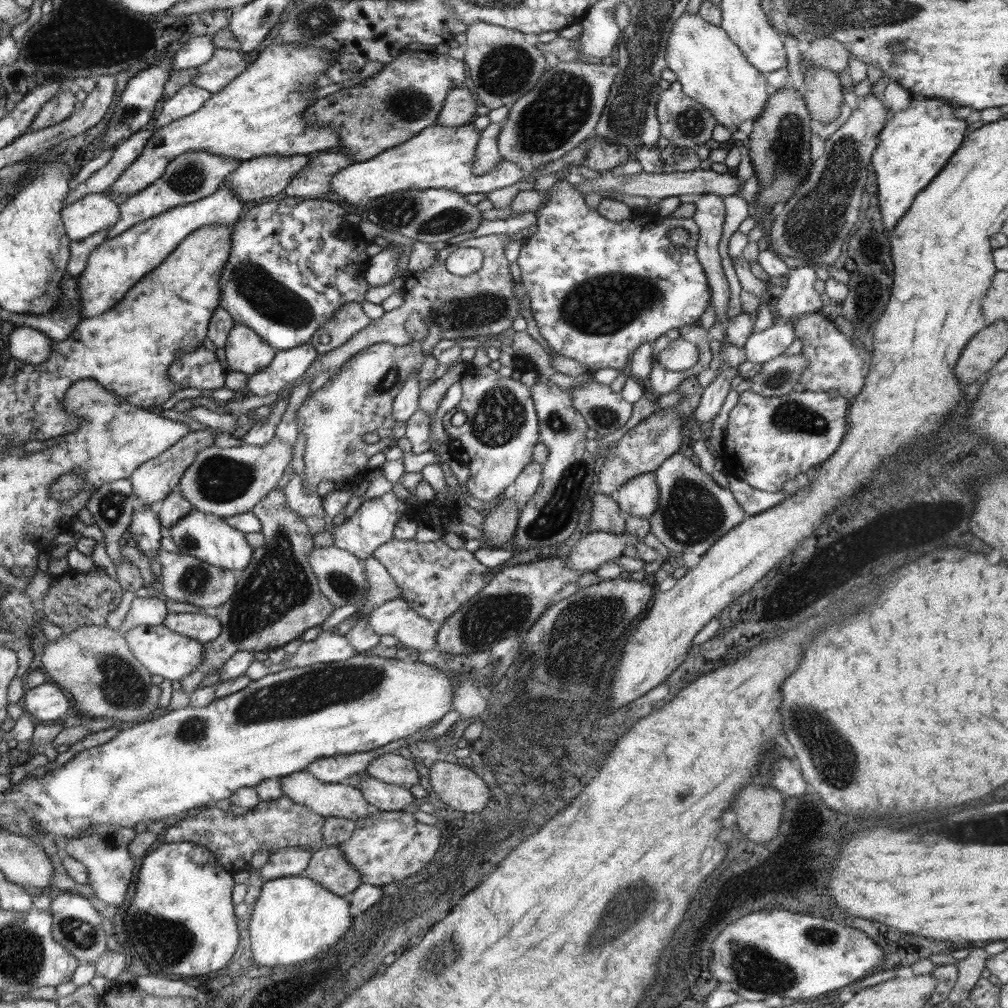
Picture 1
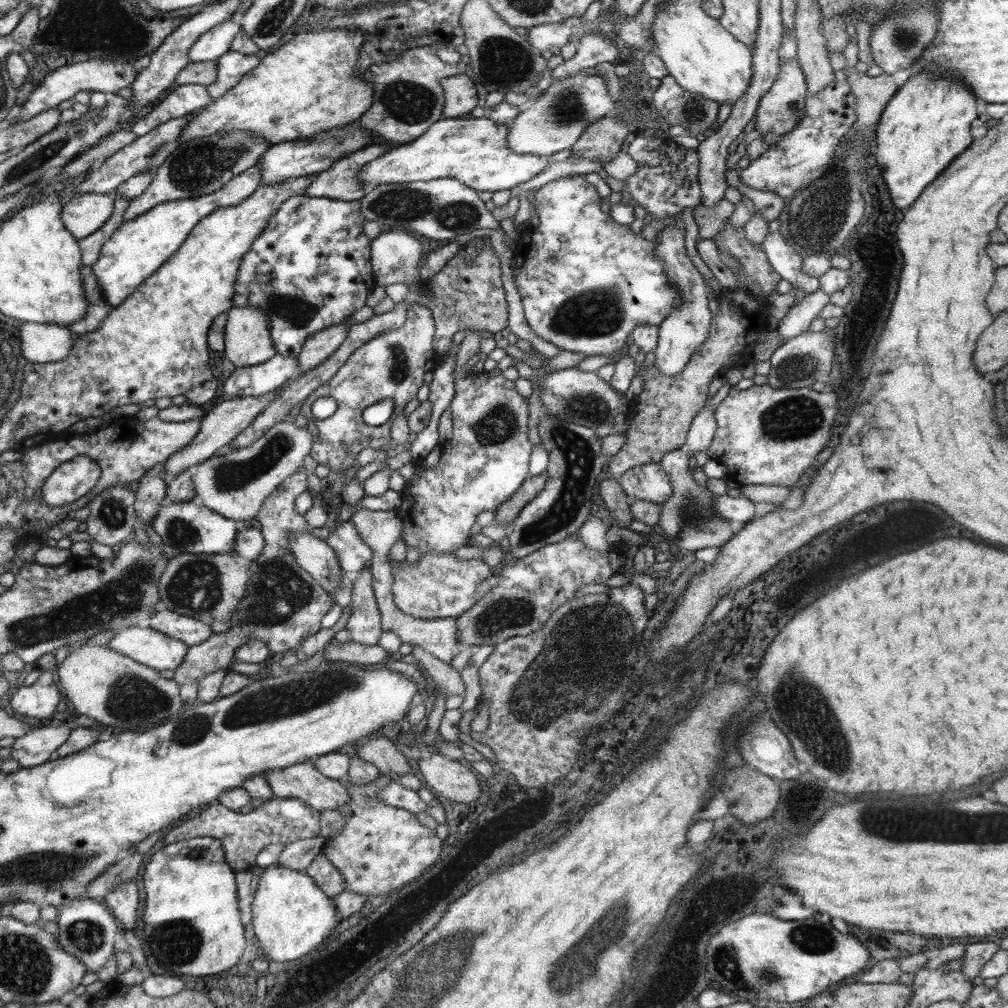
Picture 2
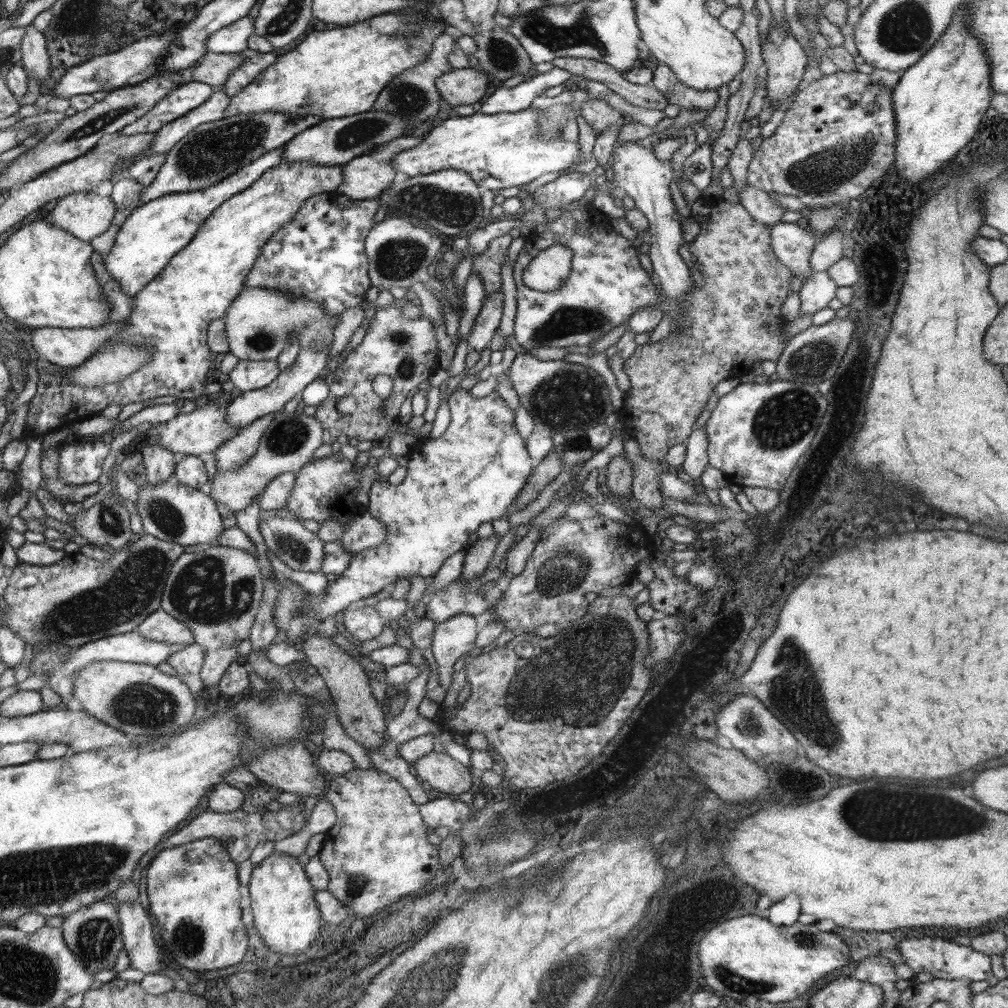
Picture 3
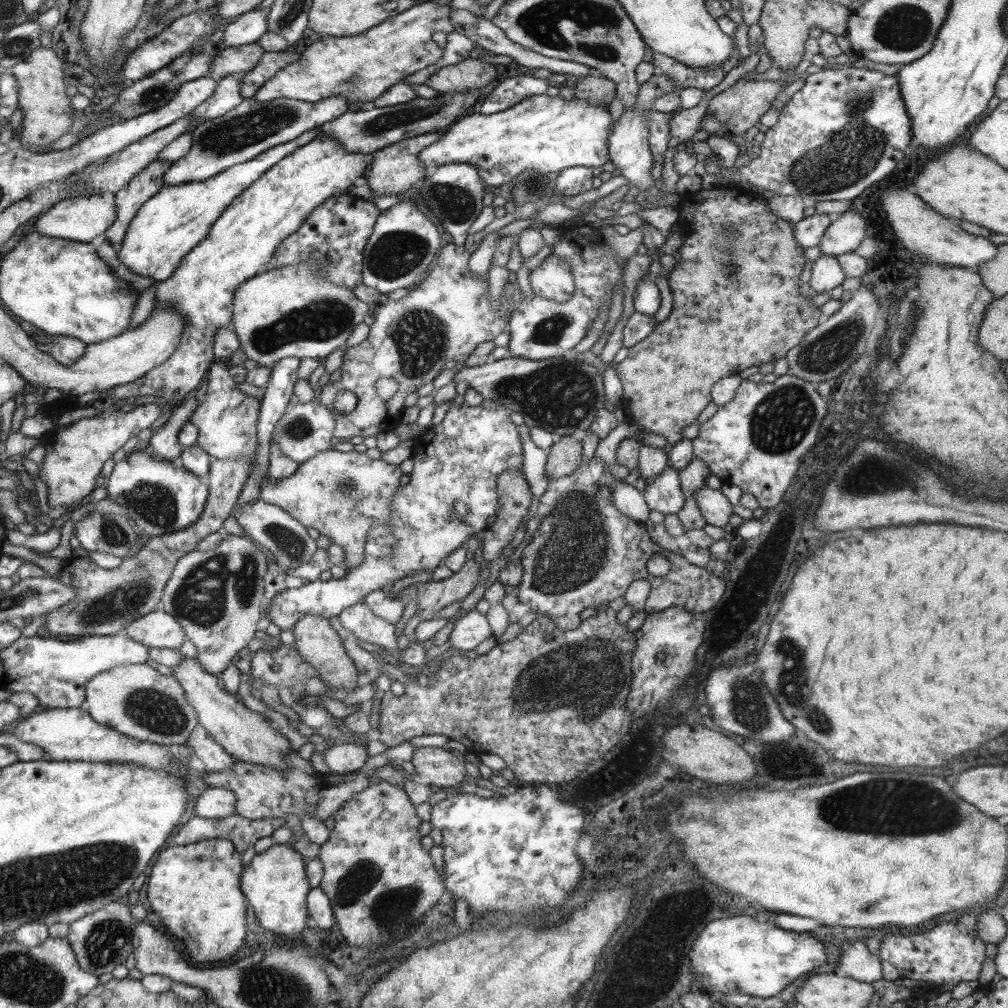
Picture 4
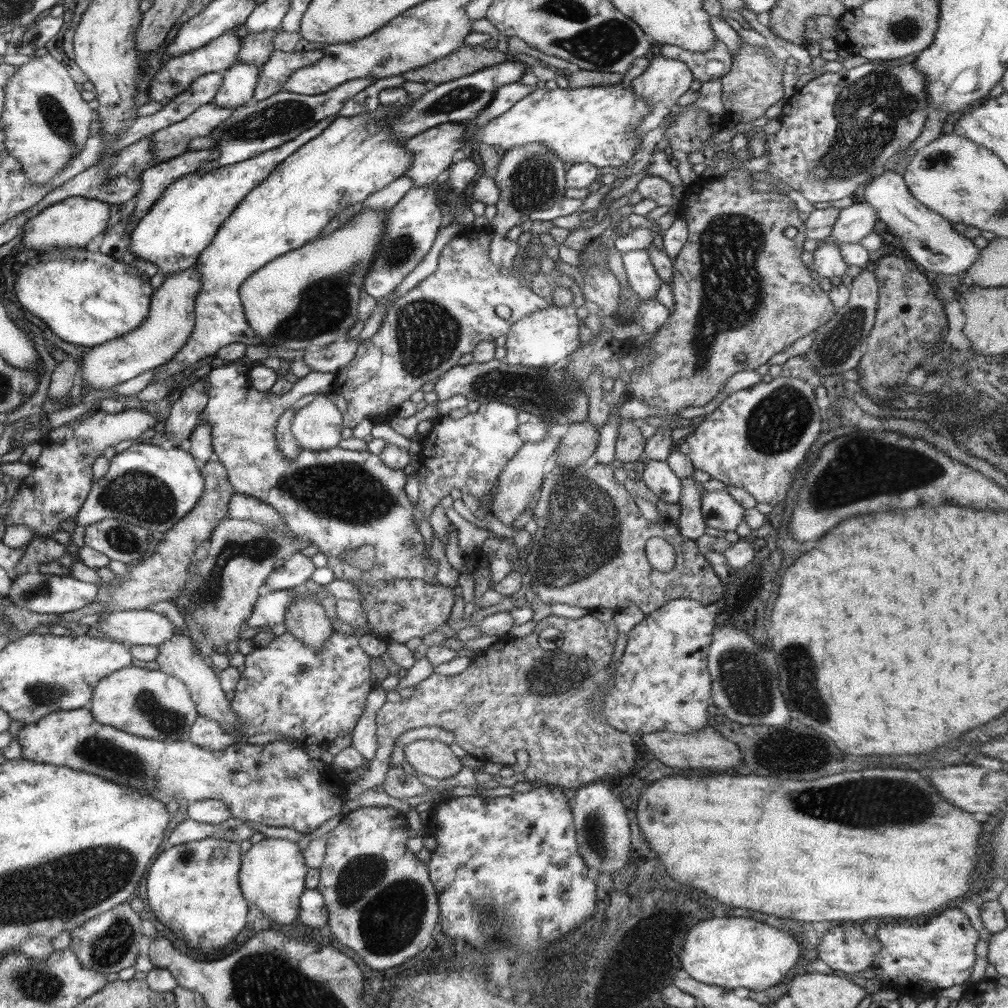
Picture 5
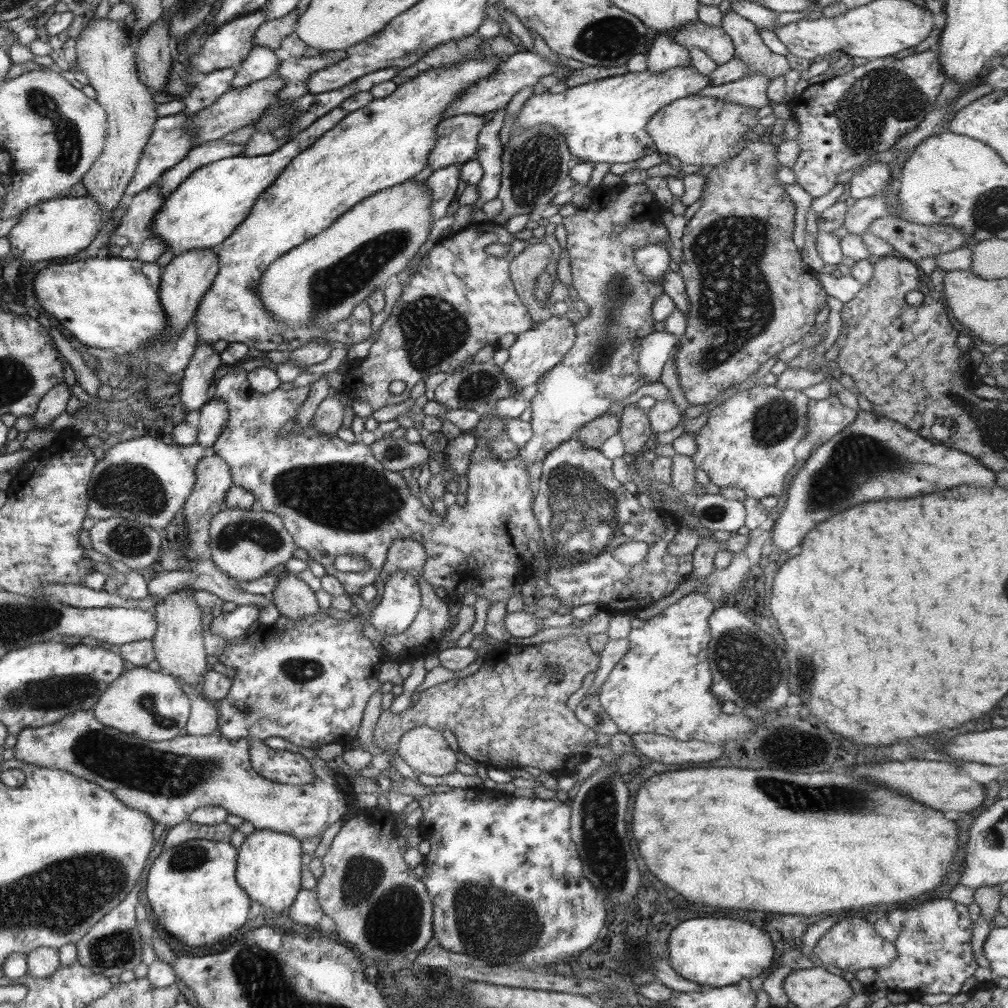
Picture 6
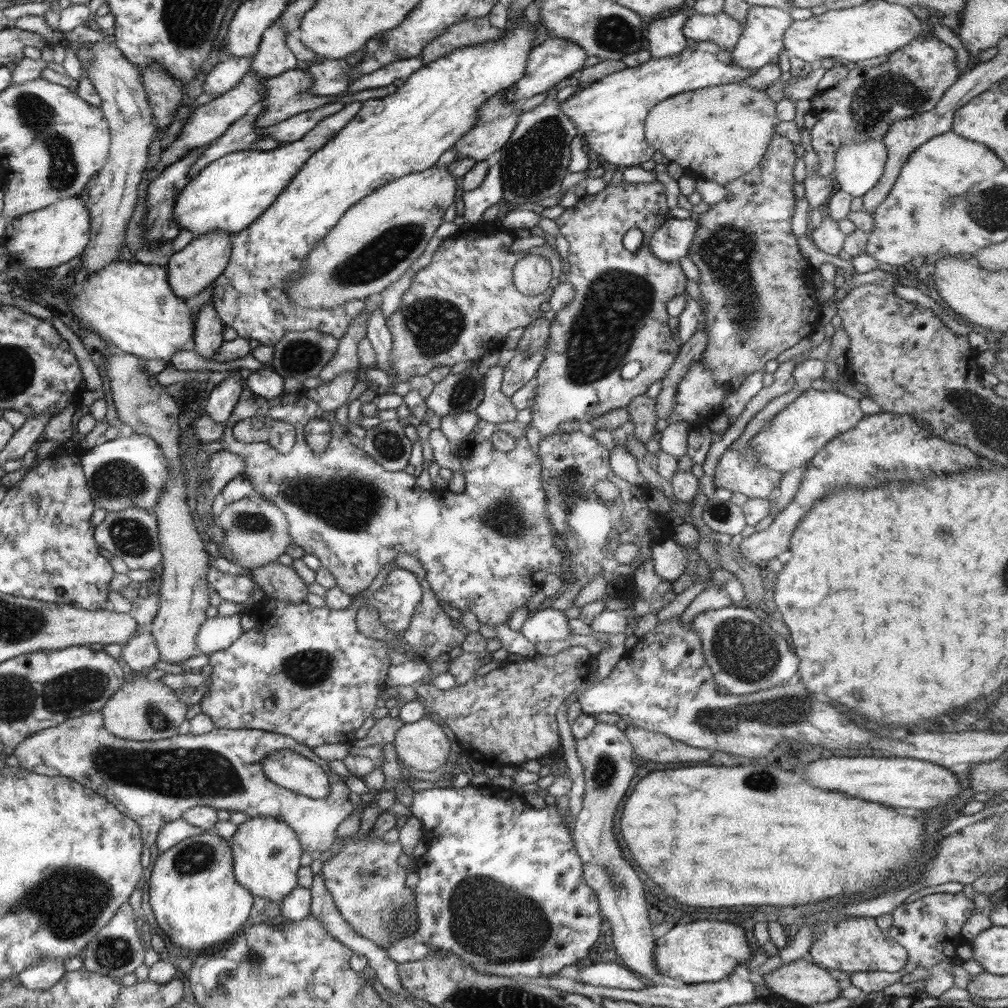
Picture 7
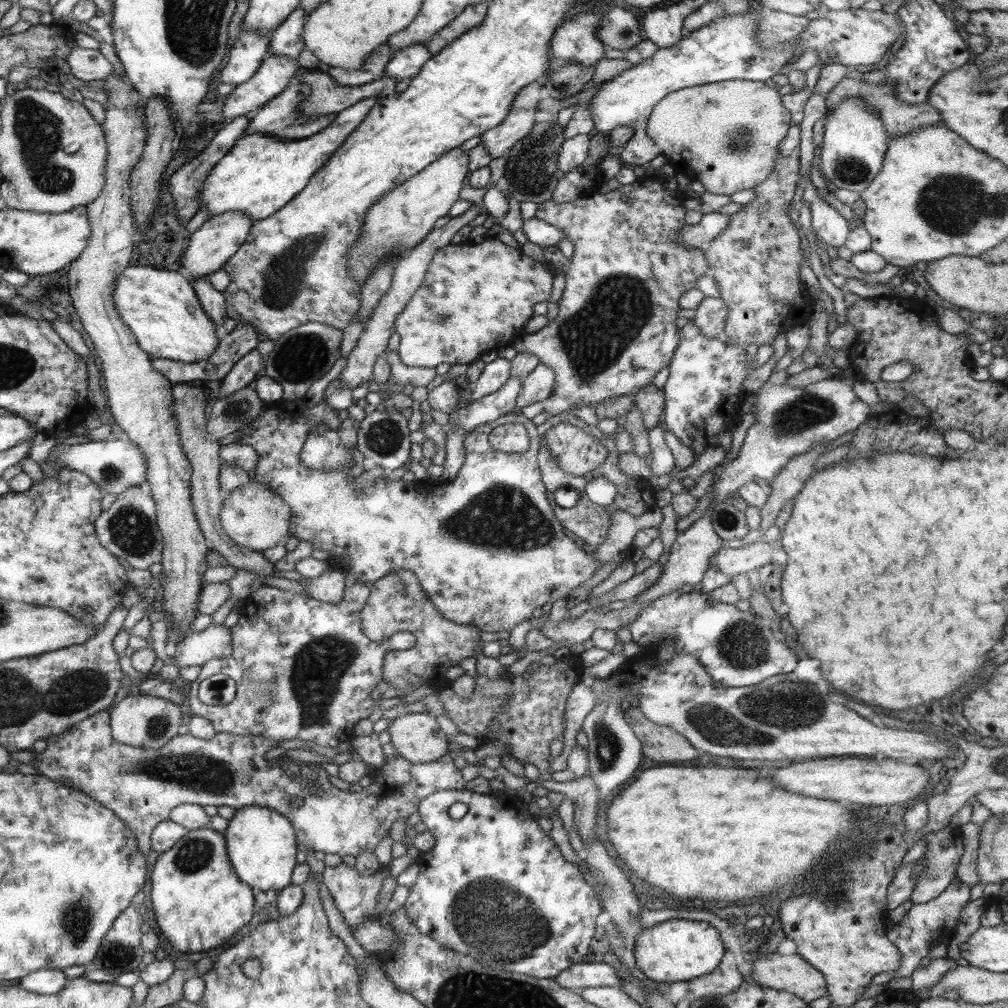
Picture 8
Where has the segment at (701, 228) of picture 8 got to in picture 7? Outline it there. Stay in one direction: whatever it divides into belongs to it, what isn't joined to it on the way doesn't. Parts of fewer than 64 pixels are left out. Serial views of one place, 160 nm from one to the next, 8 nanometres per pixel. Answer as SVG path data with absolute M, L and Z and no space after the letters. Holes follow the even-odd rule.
M673 217L652 235L649 243L650 252L662 262L679 262L681 258L688 256L696 230L698 222L691 218L678 220Z

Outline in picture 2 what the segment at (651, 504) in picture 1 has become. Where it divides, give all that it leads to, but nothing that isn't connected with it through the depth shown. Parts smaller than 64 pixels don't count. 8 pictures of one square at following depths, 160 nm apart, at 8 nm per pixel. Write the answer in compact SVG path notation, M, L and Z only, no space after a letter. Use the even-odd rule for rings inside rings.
M659 463L634 466L624 471L619 481L630 500L644 499L662 505L673 493L670 477Z

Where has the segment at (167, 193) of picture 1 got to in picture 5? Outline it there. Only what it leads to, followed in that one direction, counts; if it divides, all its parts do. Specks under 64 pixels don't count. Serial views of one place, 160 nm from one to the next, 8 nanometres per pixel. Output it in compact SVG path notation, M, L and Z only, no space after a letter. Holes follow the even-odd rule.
M368 77L345 82L319 95L296 94L284 90L266 100L257 101L252 98L244 106L233 109L231 116L211 132L210 137L215 140L219 157L212 162L207 162L194 173L205 173L223 166L235 165L258 157L260 153L266 153L267 150L278 148L325 118L338 116L347 100L354 98L355 94L374 83L375 78Z

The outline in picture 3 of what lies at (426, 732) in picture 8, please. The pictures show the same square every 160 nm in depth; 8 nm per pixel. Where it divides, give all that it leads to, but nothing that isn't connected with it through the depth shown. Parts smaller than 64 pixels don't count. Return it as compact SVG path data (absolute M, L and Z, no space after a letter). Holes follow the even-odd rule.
M445 751L429 752L412 762L414 770L432 789L459 795L472 790L473 781L470 767L462 765Z

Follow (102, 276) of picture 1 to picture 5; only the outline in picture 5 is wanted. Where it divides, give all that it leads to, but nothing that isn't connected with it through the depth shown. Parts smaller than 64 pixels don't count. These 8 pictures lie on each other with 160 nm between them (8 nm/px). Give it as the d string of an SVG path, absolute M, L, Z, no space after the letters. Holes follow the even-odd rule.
M331 116L315 124L311 129L300 133L298 137L278 148L260 153L258 157L223 166L210 172L190 173L170 183L160 195L160 199L146 213L132 230L130 250L134 256L152 262L166 275L188 270L196 265L196 259L211 246L220 226L230 217L232 211L240 206L244 198L260 183L264 183L270 174L294 154L302 145L319 136L324 129L335 121Z

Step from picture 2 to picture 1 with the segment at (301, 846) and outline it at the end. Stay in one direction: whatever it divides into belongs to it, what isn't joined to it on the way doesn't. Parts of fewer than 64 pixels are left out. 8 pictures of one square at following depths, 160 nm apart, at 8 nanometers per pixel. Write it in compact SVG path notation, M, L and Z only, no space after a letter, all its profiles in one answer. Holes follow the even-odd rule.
M286 847L273 852L268 862L259 868L262 880L272 880L287 876L298 876L308 865L313 855L306 847Z

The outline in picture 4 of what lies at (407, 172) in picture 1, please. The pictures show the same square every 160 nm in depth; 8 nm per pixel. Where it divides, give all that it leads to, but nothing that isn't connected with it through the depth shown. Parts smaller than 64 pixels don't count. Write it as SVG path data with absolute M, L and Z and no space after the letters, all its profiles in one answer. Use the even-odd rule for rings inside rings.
M536 95L516 103L508 110L496 114L466 114L441 131L441 137L428 148L419 152L419 159L430 169L450 163L466 163L478 169L480 179L486 186L501 186L512 182L526 169L538 174L555 173L575 166L598 168L611 160L609 136L612 128L612 114L608 106L594 99L581 99L576 96L564 99L561 95Z

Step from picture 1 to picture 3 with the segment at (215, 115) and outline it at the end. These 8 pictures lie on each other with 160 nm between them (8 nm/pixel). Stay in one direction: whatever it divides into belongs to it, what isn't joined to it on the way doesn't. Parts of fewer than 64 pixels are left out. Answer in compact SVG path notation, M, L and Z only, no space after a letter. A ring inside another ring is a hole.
M382 13L352 26L306 35L295 49L278 56L275 63L260 72L254 82L231 96L224 117L282 111L293 119L320 117L324 120L372 111L379 94L393 78L427 60L433 43L447 26L444 21L436 21L412 32L407 22L416 22L418 27L416 15Z

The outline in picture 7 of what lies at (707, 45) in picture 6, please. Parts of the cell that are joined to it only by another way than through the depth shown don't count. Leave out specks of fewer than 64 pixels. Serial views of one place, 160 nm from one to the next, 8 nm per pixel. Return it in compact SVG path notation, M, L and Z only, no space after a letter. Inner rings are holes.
M726 11L707 15L694 13L688 17L682 32L695 41L712 41L731 51L742 34L743 26Z

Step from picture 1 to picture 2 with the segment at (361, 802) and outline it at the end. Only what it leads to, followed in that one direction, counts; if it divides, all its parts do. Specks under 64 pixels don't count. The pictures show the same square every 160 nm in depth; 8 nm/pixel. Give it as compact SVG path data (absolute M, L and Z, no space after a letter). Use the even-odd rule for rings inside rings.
M305 760L286 768L267 770L261 775L267 780L273 790L274 797L299 799L319 811L337 810L342 808L342 806L346 806L352 800L352 796L348 794L347 786L320 772L311 760Z

